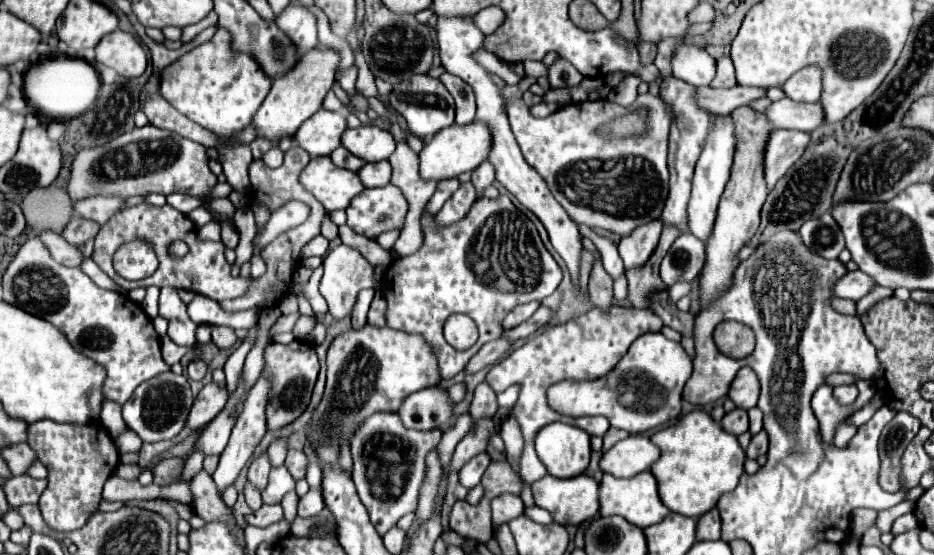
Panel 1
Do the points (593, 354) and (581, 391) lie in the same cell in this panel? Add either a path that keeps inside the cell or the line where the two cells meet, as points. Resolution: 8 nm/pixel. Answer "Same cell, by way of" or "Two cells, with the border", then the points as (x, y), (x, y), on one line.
Two cells, with the border (555, 384), (559, 384), (563, 381), (596, 381), (599, 379), (603, 380), (620, 363), (620, 360)

